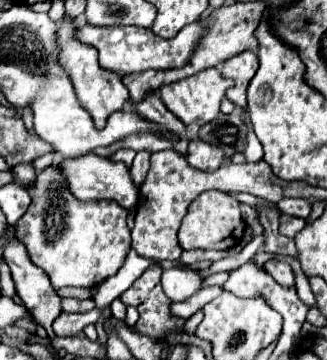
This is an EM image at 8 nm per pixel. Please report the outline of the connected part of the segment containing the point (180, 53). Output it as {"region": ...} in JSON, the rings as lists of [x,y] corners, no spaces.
{"region":[[[207,16],[199,18],[197,22],[185,26],[175,38],[163,40],[157,38],[151,30],[145,28],[135,28],[135,26],[111,26],[111,28],[99,28],[85,24],[77,28],[75,38],[81,44],[89,44],[99,52],[99,64],[105,70],[117,72],[117,74],[131,74],[131,72],[143,72],[143,70],[167,70],[167,68],[181,68],[189,62],[193,50],[197,48],[197,42],[201,40],[201,22]]]}

